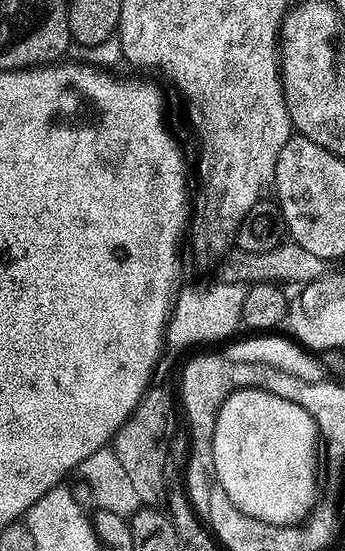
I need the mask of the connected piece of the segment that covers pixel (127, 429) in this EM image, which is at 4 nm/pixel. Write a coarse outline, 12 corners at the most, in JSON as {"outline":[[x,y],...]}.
{"outline":[[149,388],[114,438],[148,507],[165,500],[173,394]]}

